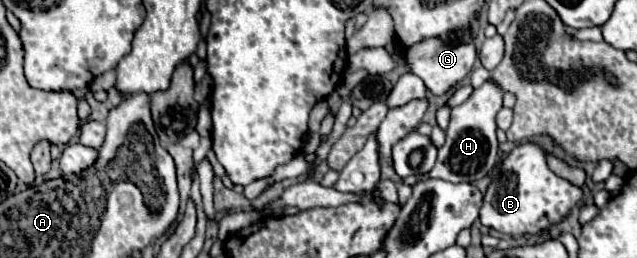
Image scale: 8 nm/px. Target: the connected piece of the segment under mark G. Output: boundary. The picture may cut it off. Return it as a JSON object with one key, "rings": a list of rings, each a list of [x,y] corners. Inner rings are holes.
{"rings":[[[469,28],[465,30],[453,30],[449,34],[443,34],[441,38],[425,38],[405,52],[405,60],[417,76],[423,78],[425,86],[433,94],[445,94],[449,88],[453,88],[457,82],[461,82],[471,70],[477,60],[475,44],[473,44],[473,34]]]}

